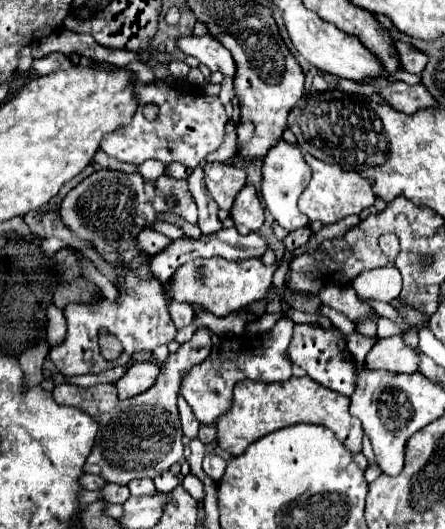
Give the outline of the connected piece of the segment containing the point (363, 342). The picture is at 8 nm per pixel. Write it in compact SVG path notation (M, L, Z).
M353 333L345 337L346 343L353 350L349 350L355 357L357 368L362 369L366 354L370 351L372 346L376 343L377 337L370 338L358 333Z

